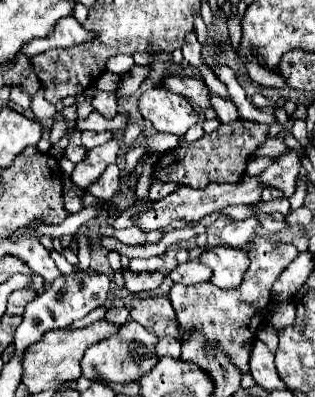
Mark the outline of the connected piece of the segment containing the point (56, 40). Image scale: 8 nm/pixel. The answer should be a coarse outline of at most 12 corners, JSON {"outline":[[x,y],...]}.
{"outline":[[64,17],[48,37],[34,39],[22,53],[38,55],[96,39],[74,17]]}

